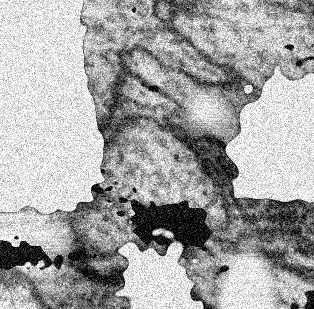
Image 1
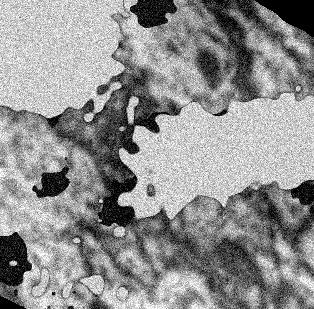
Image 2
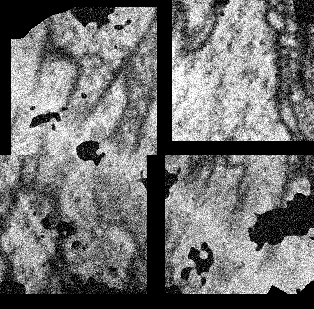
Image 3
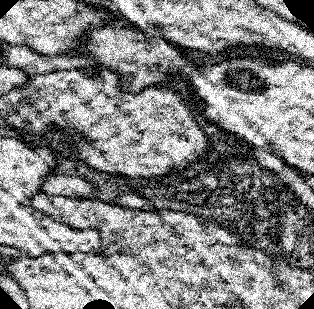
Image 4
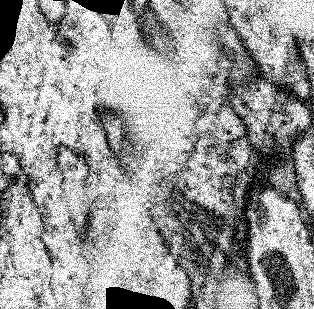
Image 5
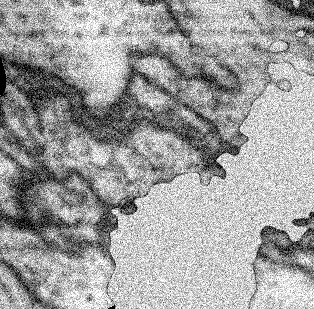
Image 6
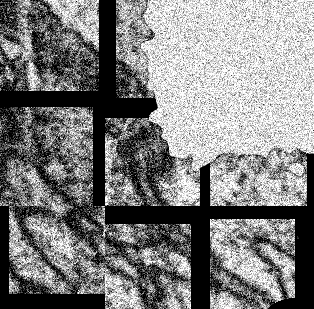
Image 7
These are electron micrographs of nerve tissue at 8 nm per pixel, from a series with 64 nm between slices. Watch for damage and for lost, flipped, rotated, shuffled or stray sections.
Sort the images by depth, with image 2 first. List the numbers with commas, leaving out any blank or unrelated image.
2, 4, 6, 1, 5, 7, 3

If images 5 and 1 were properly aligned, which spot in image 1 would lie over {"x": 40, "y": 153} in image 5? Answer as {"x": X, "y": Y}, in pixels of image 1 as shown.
{"x": 146, "y": 43}

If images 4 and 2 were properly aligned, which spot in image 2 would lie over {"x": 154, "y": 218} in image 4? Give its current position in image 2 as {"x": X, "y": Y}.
{"x": 88, "y": 163}

